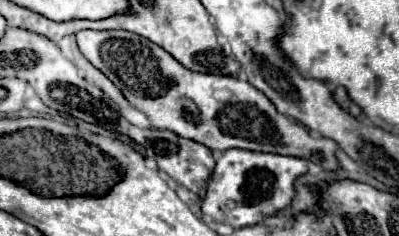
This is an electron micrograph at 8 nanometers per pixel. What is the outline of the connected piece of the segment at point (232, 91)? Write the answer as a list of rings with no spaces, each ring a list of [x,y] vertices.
[[[83,30],[75,34],[83,56],[121,88],[129,104],[141,110],[153,128],[171,130],[181,138],[199,142],[213,152],[243,148],[253,152],[273,152],[297,156],[323,166],[327,172],[339,170],[337,142],[313,138],[303,124],[281,116],[271,100],[247,80],[233,76],[199,74],[181,68],[161,46],[125,30]]]

